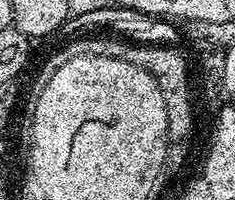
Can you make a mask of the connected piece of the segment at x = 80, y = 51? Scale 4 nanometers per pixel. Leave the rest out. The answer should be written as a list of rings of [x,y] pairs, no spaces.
[[[78,37],[66,42],[65,47],[58,49],[54,55],[49,55],[41,63],[42,80],[49,79],[59,65],[67,65],[80,55],[94,55],[95,57],[115,57],[119,61],[127,61],[131,65],[139,65],[147,73],[157,78],[159,93],[163,93],[164,104],[167,105],[167,128],[172,128],[173,138],[179,139],[185,135],[190,125],[189,101],[190,90],[188,88],[188,61],[186,52],[176,46],[142,45],[132,42],[124,37]]]

